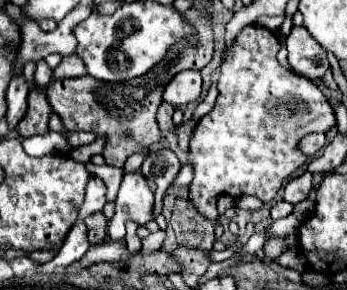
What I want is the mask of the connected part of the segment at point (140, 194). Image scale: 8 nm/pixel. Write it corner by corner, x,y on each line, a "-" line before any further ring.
141,170
127,172
115,200
115,216
107,228
107,236
111,240
121,240
125,236
127,220
135,220
139,226
145,226
151,220
151,208
153,192
149,190

